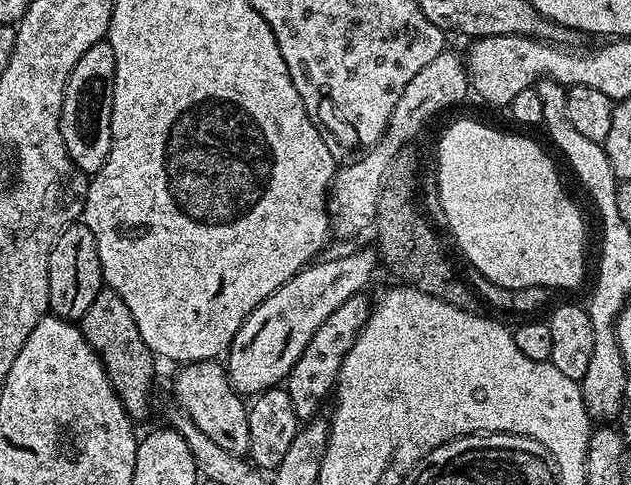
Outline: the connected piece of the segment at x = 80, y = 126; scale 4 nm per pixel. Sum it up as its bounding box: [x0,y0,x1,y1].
[61,40,115,175]

